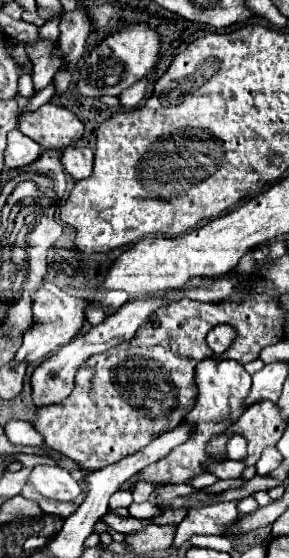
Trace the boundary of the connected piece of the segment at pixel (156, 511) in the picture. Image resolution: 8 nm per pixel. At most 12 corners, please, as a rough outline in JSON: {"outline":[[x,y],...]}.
{"outline":[[149,501],[132,502],[127,509],[130,516],[139,519],[163,514],[160,507]]}

